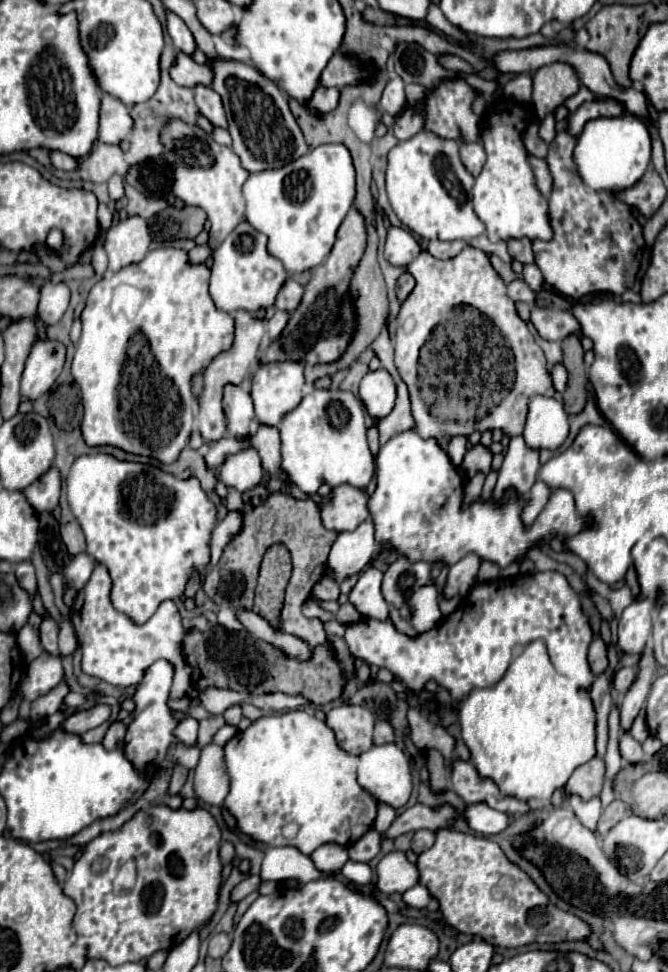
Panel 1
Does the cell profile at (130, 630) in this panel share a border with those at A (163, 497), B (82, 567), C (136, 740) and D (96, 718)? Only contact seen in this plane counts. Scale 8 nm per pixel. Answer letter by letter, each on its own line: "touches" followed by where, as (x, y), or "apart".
A: touches (122, 612)
B: touches (88, 578)
C: touches (150, 665)
D: apart

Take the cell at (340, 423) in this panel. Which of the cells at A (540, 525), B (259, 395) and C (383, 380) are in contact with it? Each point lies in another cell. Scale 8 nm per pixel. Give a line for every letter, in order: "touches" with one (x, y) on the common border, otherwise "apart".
A: touches (375, 466)
B: touches (292, 409)
C: touches (362, 404)

